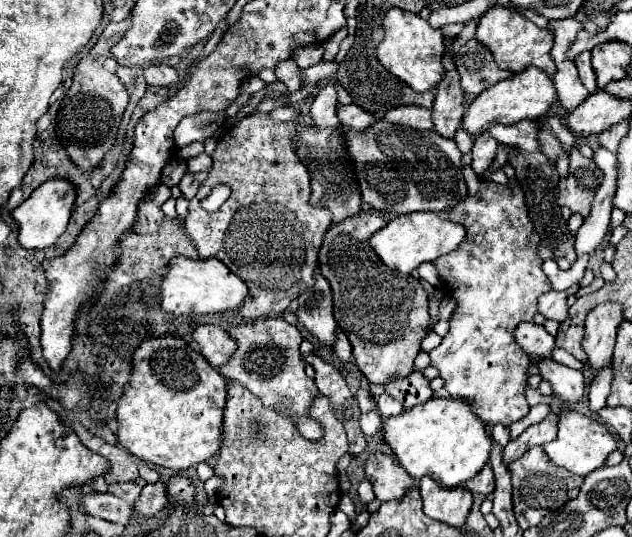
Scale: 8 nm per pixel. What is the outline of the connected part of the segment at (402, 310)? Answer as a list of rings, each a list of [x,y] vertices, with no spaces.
[[[364,211],[352,219],[332,225],[320,249],[320,271],[334,291],[334,317],[352,343],[356,367],[372,385],[384,387],[390,379],[408,377],[420,341],[428,335],[428,295],[418,279],[400,275],[380,263],[368,239],[382,229],[388,219],[380,211]]]

